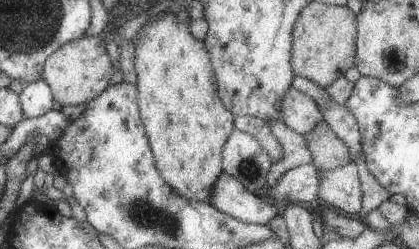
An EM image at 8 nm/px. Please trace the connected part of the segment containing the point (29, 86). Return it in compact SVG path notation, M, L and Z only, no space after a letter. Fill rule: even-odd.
M43 80L24 84L19 94L19 101L22 114L26 118L40 117L51 110L55 103L46 81Z

